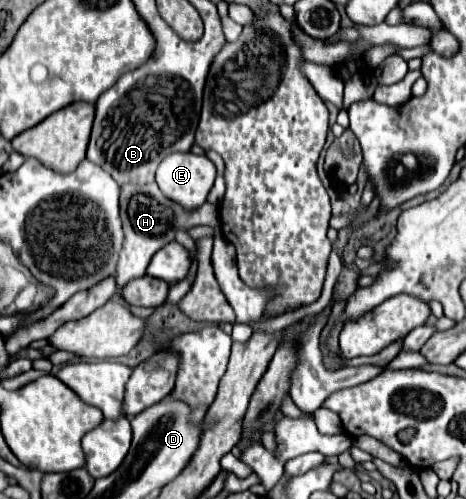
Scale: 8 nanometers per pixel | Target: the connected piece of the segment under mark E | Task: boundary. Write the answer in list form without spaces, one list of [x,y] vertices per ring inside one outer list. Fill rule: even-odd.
[[[169,154],[157,168],[159,190],[173,202],[181,204],[185,212],[197,210],[205,204],[215,180],[215,164],[207,156]]]

